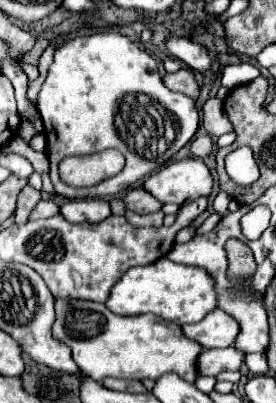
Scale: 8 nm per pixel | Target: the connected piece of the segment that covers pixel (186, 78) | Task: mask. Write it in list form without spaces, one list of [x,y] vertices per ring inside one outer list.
[[[180,68],[178,72],[172,72],[172,74],[164,74],[162,82],[170,88],[170,90],[178,90],[190,98],[198,98],[198,84],[194,80],[194,74],[186,68]]]

